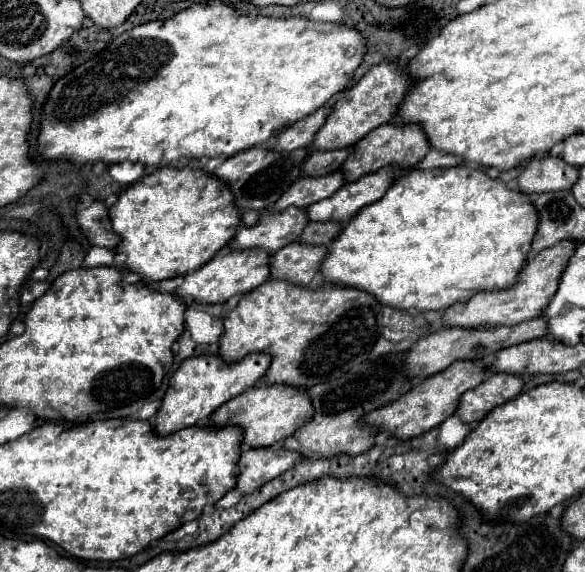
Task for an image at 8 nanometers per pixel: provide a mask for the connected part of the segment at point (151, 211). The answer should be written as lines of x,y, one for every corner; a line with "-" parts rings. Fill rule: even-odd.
167,165
155,169
123,189
109,207
113,233
121,237
115,253
127,257
123,269
139,275
143,283
187,275
205,265
233,239
239,229
239,215
229,187
191,165
-
195,171
199,171
199,189

